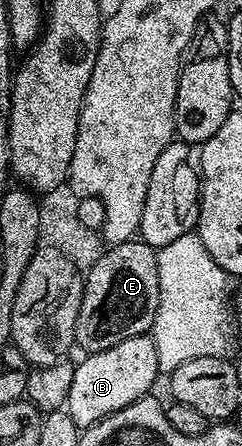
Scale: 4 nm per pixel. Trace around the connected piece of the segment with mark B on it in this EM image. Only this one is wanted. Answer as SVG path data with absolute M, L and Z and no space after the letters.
M150 333L129 336L129 340L121 340L121 344L113 344L113 348L105 348L96 354L87 354L84 359L83 363L80 361L78 365L76 365L75 371L73 372L73 384L69 387L69 400L67 401L67 405L65 407L68 416L73 420L73 424L77 424L81 428L97 424L101 420L105 420L105 416L113 416L113 412L121 412L121 408L129 408L129 404L133 404L137 400L148 397L148 395L154 391L151 389L154 388L155 381L161 377L161 371L159 369L159 365L157 364L157 348L153 344Z

